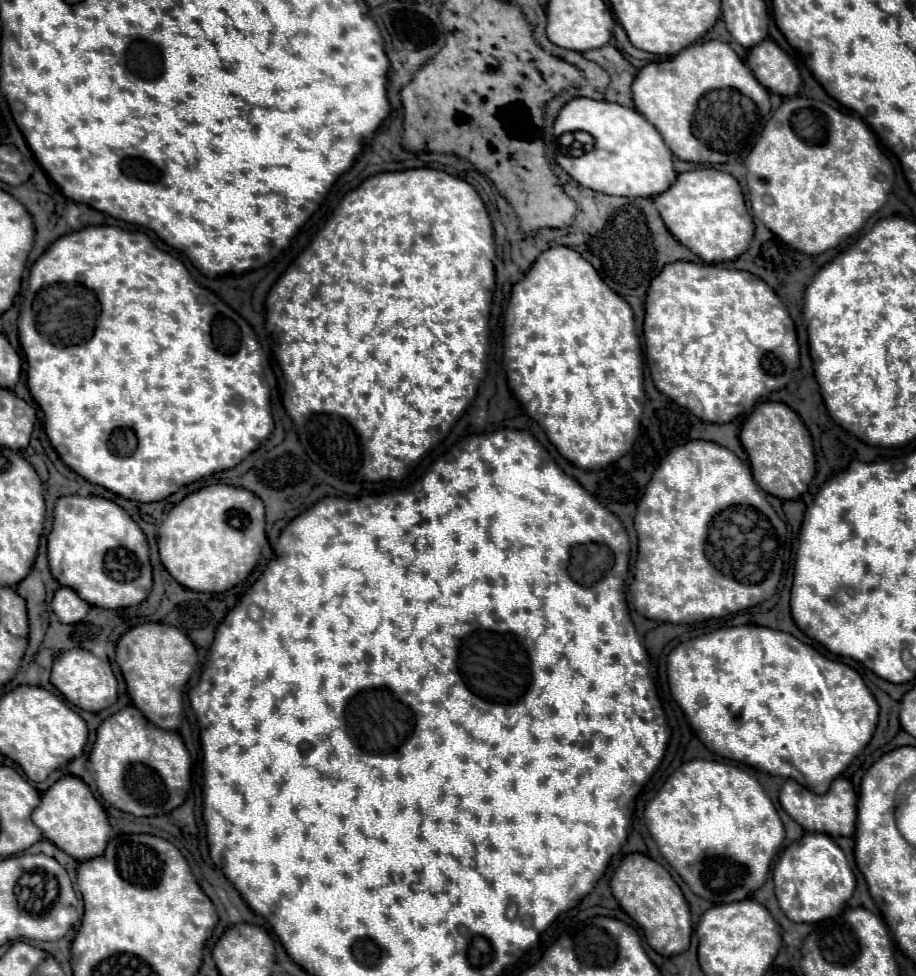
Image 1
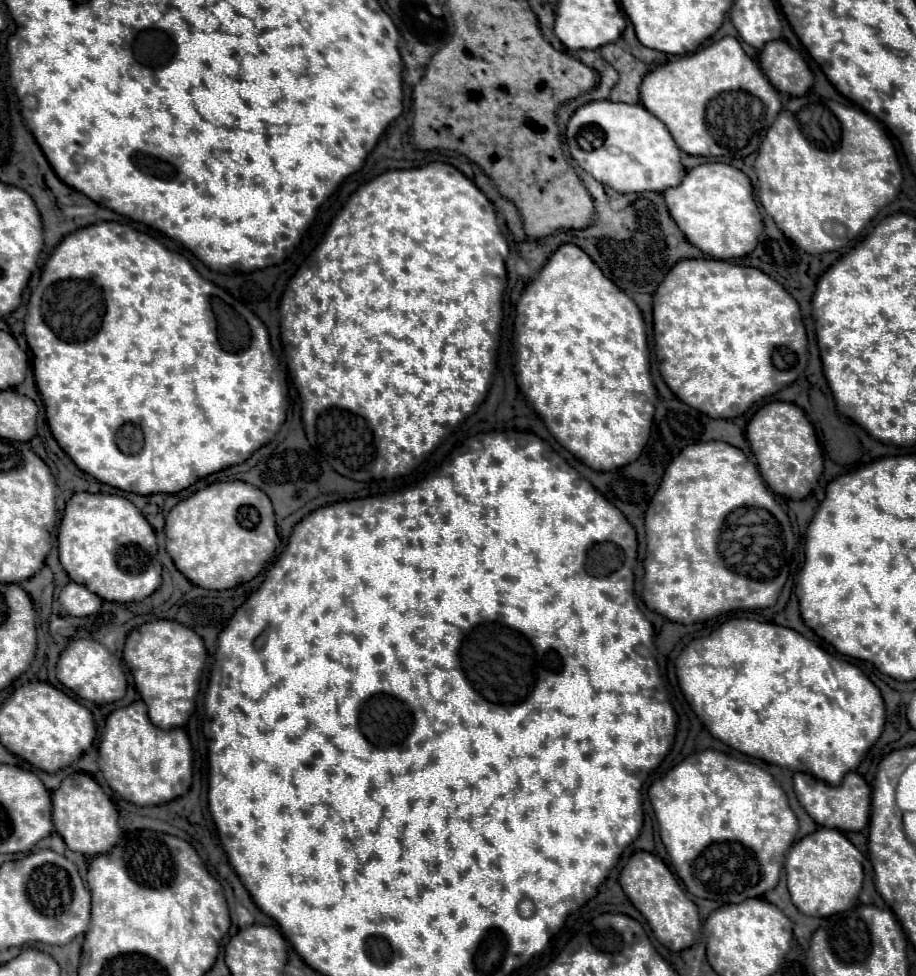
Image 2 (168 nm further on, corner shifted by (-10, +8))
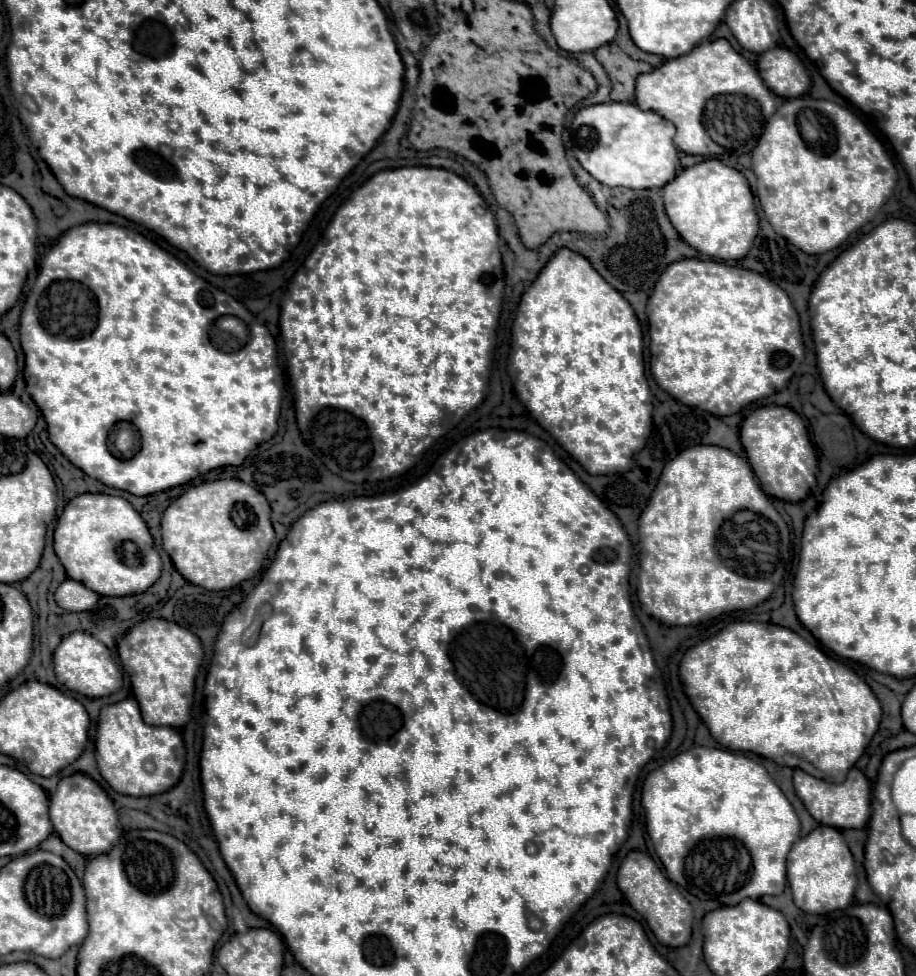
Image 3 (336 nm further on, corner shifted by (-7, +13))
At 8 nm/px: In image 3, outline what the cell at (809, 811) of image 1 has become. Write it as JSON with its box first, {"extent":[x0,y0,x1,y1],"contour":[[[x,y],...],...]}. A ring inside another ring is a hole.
{"extent":[793,768,871,830],"contour":[[[851,768],[845,782],[841,784],[831,784],[825,782],[821,778],[815,778],[803,770],[795,770],[793,774],[793,784],[797,790],[797,796],[803,800],[805,808],[809,810],[809,814],[819,822],[819,824],[827,824],[839,830],[847,830],[847,828],[865,828],[871,816],[871,786],[869,780],[865,778],[865,774],[859,768]]]}

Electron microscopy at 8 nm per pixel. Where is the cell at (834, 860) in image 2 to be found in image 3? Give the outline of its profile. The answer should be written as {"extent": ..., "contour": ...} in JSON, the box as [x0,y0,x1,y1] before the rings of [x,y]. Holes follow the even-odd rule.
{"extent":[787,826,857,914],"contour":[[[817,826],[811,834],[797,840],[787,854],[787,880],[793,900],[803,912],[829,914],[849,906],[853,902],[857,876],[853,856],[839,830],[833,826]]]}

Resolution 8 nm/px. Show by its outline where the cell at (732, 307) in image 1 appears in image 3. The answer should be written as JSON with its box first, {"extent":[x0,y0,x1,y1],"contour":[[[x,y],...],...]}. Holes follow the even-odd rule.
{"extent":[647,260,803,416],"contour":[[[679,260],[679,262],[673,262],[665,268],[665,272],[659,276],[655,288],[653,288],[653,294],[649,296],[649,302],[647,302],[647,316],[649,316],[649,352],[653,354],[651,360],[649,360],[649,366],[651,366],[651,374],[655,378],[655,382],[665,390],[669,392],[675,400],[687,404],[687,406],[693,406],[695,408],[701,408],[713,416],[729,416],[729,414],[735,414],[739,412],[743,406],[759,400],[759,398],[765,398],[765,396],[771,396],[779,390],[785,388],[785,384],[791,380],[791,376],[797,372],[799,364],[803,362],[803,340],[801,340],[801,330],[799,330],[799,316],[787,296],[785,290],[781,290],[775,282],[771,282],[769,278],[757,274],[757,272],[751,272],[751,270],[745,270],[745,268],[735,268],[735,266],[729,266],[729,264],[723,264],[723,262],[713,262],[713,260]]]}

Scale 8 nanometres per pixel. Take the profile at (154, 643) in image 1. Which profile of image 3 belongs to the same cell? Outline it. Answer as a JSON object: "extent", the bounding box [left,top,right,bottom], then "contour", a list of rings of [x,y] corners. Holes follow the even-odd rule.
{"extent":[119,618,203,726],"contour":[[[149,618],[125,634],[125,638],[119,642],[119,656],[125,672],[131,678],[133,694],[139,700],[143,720],[151,726],[185,726],[193,702],[195,674],[203,660],[199,638],[175,622]]]}

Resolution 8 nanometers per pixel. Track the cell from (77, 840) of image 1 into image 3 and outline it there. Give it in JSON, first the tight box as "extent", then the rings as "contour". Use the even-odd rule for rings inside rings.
{"extent":[49,774,121,856],"contour":[[[73,774],[59,782],[49,804],[49,818],[59,838],[83,856],[105,854],[121,836],[117,810],[105,790],[85,774]]]}

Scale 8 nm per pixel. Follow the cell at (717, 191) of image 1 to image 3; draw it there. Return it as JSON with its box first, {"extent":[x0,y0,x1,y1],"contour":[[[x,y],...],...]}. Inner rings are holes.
{"extent":[663,160,759,260],"contour":[[[705,160],[681,170],[663,188],[665,212],[681,238],[701,254],[717,260],[741,260],[753,246],[759,218],[753,210],[753,194],[741,172],[719,160]]]}

